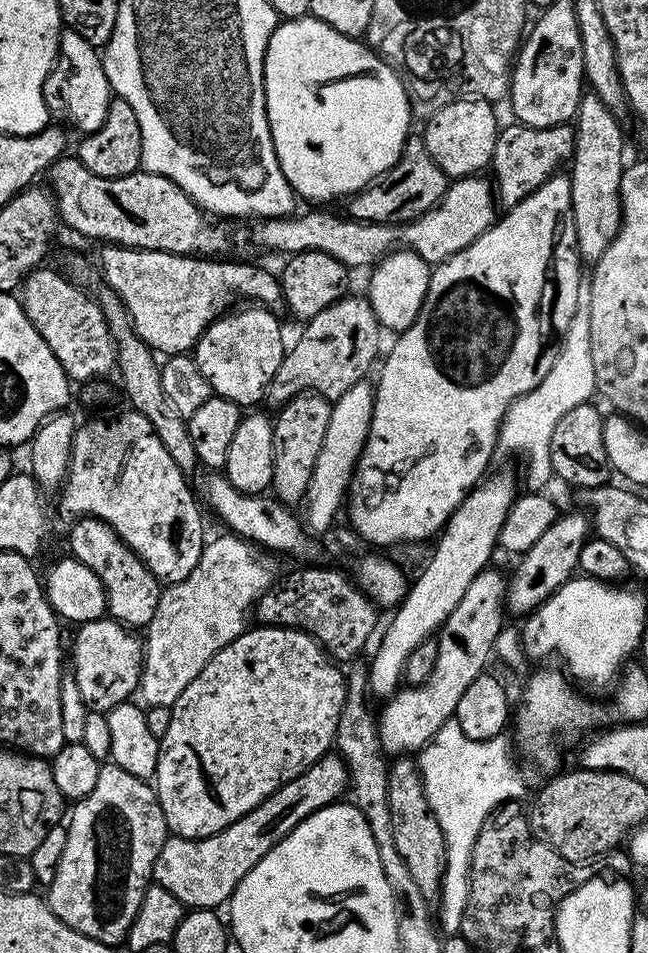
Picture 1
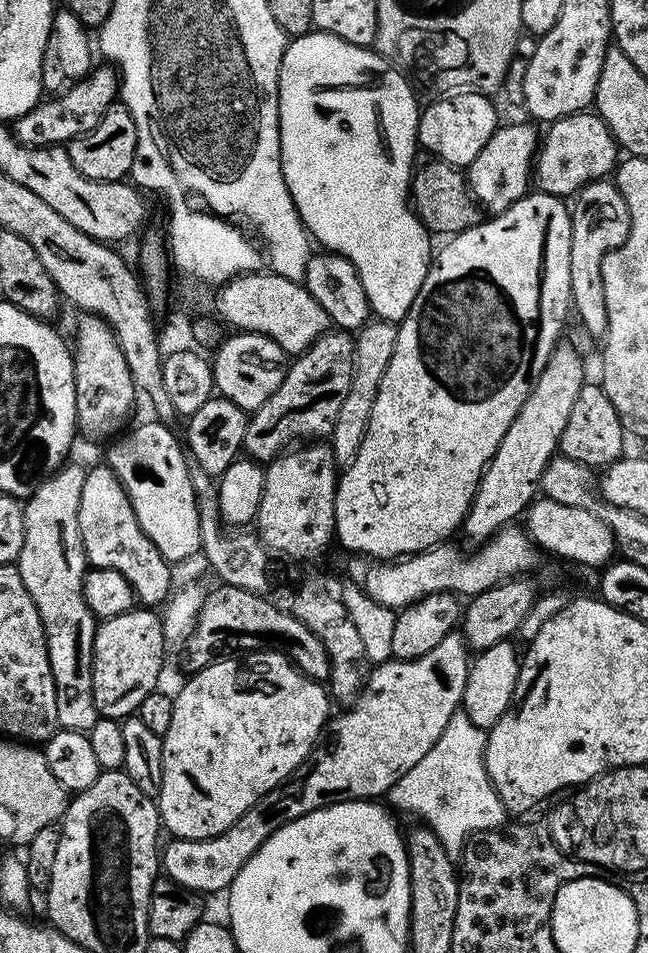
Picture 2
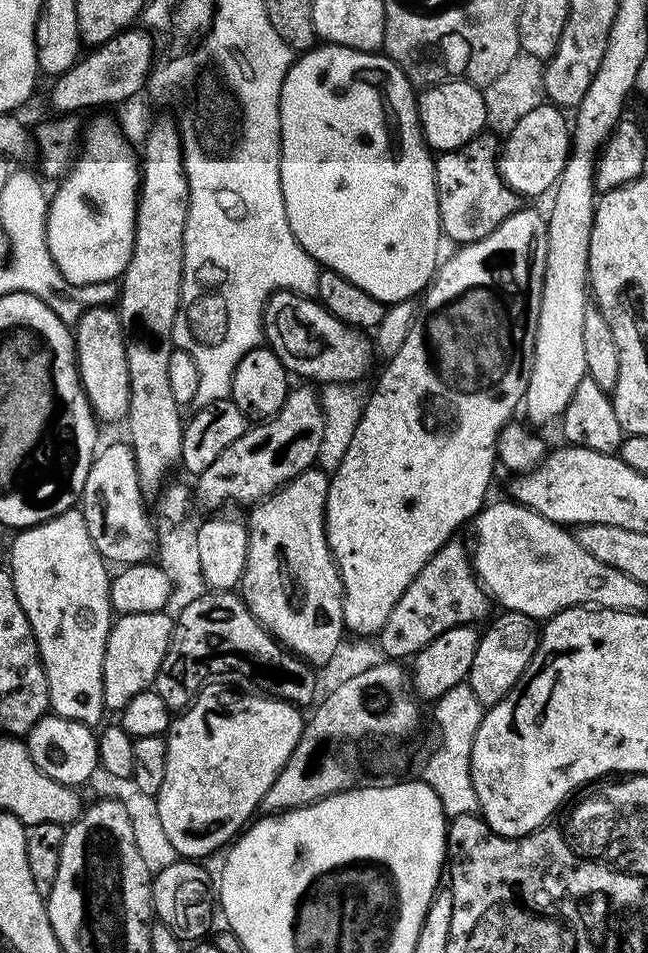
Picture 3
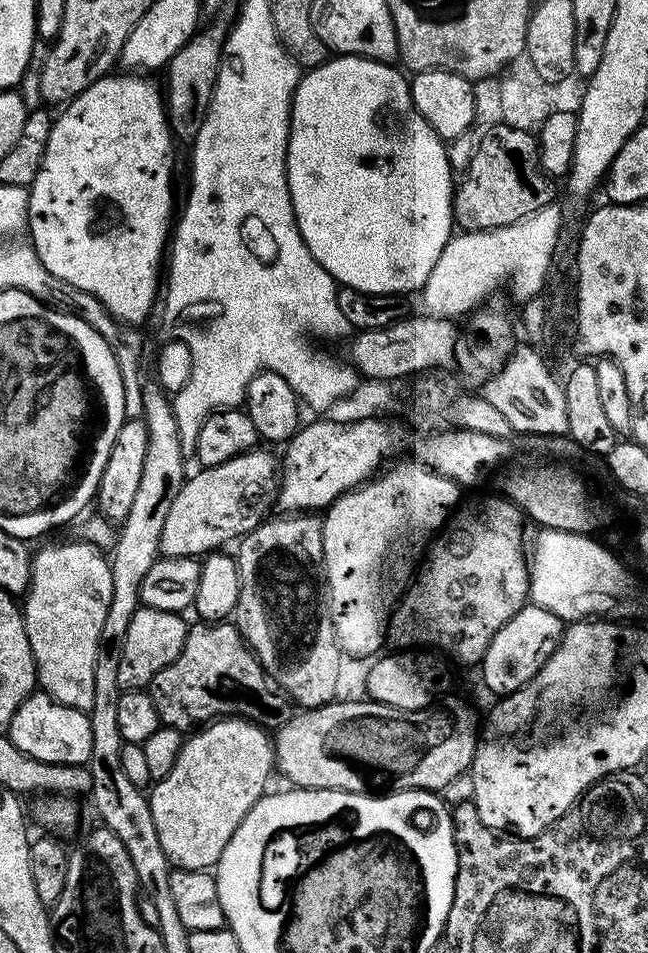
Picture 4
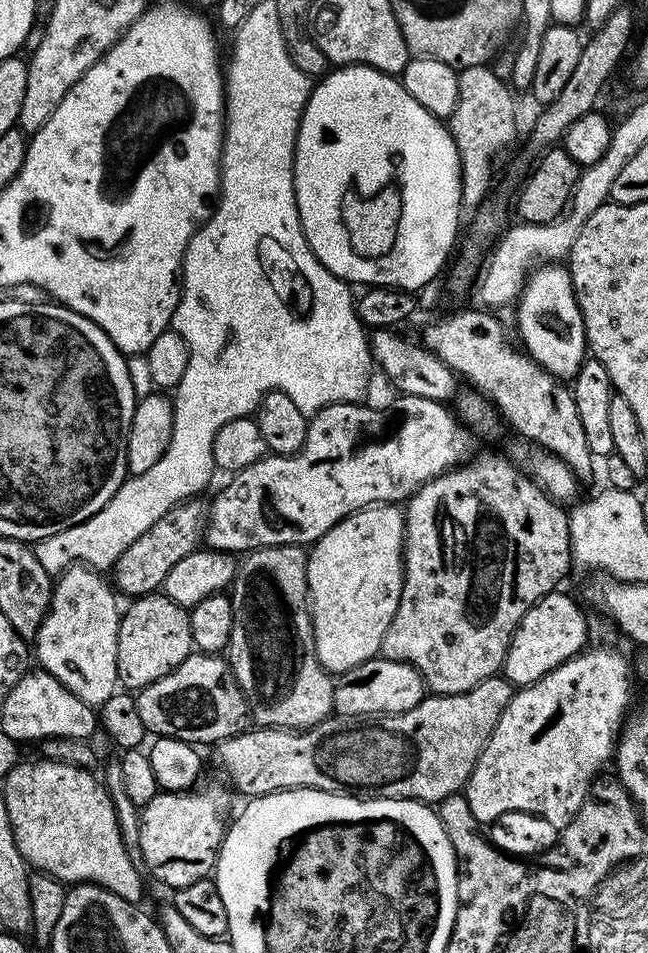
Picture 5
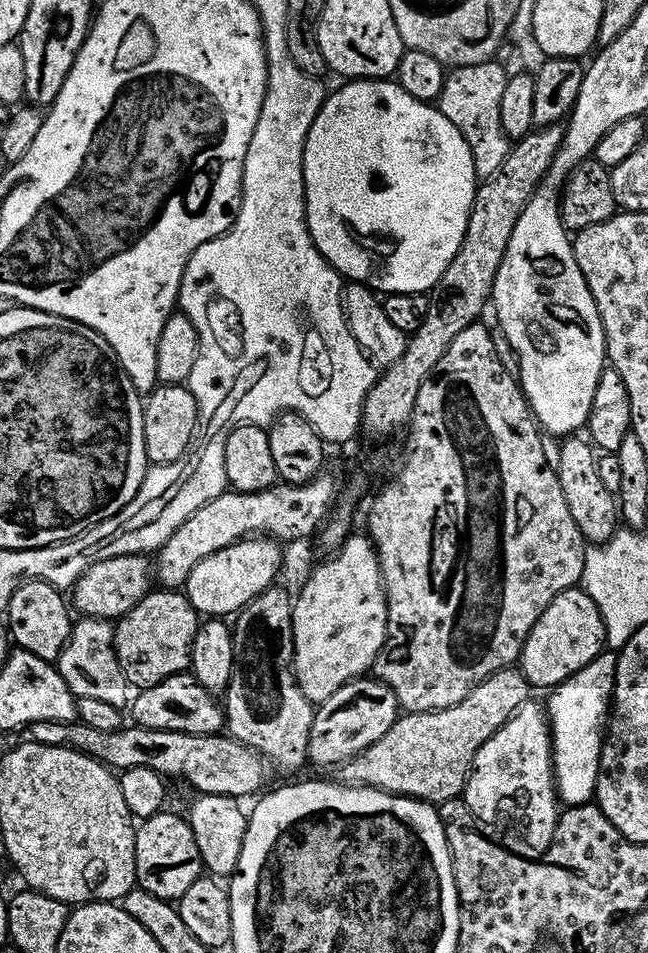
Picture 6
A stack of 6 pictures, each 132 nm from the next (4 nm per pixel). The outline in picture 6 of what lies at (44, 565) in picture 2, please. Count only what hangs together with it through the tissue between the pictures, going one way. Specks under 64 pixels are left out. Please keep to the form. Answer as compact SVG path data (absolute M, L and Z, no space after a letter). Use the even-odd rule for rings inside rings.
M77 619L62 654L54 663L73 696L98 698L102 702L110 702L110 706L123 709L130 700L130 685L118 666L116 647L112 641L113 631L113 625L109 621Z

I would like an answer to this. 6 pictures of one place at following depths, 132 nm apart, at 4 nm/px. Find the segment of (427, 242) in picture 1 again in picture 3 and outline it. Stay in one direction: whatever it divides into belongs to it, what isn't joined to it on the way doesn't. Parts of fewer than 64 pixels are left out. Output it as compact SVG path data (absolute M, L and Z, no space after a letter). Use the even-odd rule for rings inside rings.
M543 102L507 129L508 137L502 140L498 148L498 171L504 183L522 198L551 193L560 181L572 147L570 120L564 116L567 116L565 109L551 102Z

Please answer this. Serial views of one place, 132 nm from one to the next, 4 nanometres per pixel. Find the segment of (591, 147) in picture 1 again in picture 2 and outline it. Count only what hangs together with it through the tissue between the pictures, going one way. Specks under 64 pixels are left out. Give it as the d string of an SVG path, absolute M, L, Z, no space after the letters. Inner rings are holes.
M611 179L592 180L576 193L570 204L572 225L570 226L570 301L571 311L581 320L583 331L589 337L600 338L608 331L606 318L606 286L602 286L602 262L604 256L630 234L630 210L626 198Z

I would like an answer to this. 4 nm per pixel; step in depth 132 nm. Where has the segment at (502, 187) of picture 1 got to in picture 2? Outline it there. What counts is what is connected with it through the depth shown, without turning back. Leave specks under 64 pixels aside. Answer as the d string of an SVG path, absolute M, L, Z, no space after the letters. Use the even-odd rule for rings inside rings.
M585 110L575 112L572 116L563 116L551 121L543 129L542 139L538 144L538 151L534 161L534 184L539 191L559 196L561 198L575 197L580 189L584 188L592 180L603 180L617 167L618 164L618 145L616 139L612 137L612 132L604 121L596 115L595 111Z

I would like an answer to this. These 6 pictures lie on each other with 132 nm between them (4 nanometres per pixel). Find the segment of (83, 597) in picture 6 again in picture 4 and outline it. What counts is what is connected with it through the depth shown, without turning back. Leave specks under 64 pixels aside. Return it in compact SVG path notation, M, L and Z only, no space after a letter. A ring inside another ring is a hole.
M264 446L251 448L248 452L238 454L218 466L200 468L196 473L185 479L184 485L178 490L174 502L170 502L170 514L166 514L166 526L162 526L160 539L160 556L182 558L191 556L203 558L217 550L223 549L224 544L239 541L254 531L265 519L264 511L268 508L268 499L273 499L278 488L278 456L267 452Z

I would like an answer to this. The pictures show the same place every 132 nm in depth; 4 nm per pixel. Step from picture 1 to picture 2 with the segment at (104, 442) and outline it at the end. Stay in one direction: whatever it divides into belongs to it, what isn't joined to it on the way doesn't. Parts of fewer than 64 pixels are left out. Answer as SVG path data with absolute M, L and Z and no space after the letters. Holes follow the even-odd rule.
M151 423L138 425L121 440L113 439L107 445L106 463L122 482L138 518L138 526L142 526L150 542L158 546L169 562L188 560L200 552L200 523L196 495L190 486L190 464L181 437L179 440L169 425Z

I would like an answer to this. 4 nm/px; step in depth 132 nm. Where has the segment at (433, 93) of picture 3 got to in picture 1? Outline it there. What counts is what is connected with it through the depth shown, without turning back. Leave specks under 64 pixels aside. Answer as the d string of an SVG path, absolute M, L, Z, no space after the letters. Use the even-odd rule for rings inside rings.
M454 98L423 121L424 148L448 177L475 176L491 165L498 131L496 112L492 108L495 107L487 100Z

